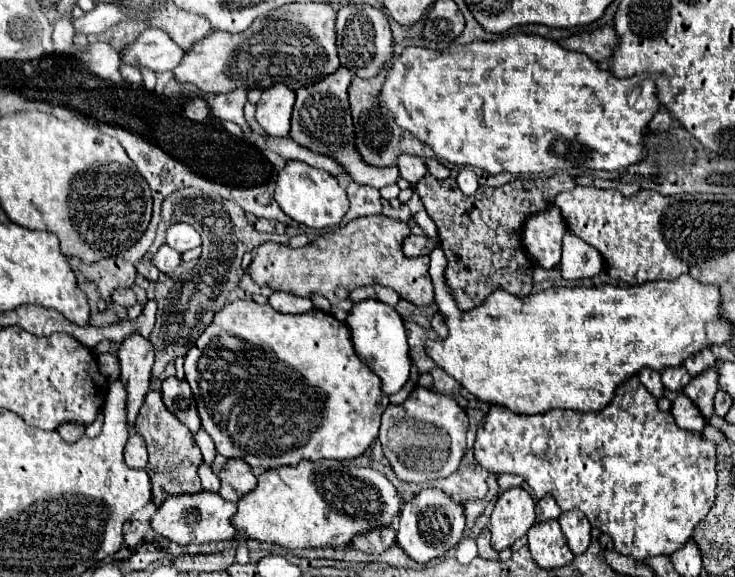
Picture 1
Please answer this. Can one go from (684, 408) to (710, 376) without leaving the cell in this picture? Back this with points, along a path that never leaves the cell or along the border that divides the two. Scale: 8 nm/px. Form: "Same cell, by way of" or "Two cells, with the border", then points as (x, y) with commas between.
Two cells, with the border (683, 391), (683, 394), (685, 394), (685, 396), (688, 396), (693, 401), (693, 404), (695, 404), (695, 406), (702, 412), (703, 418), (707, 421)

